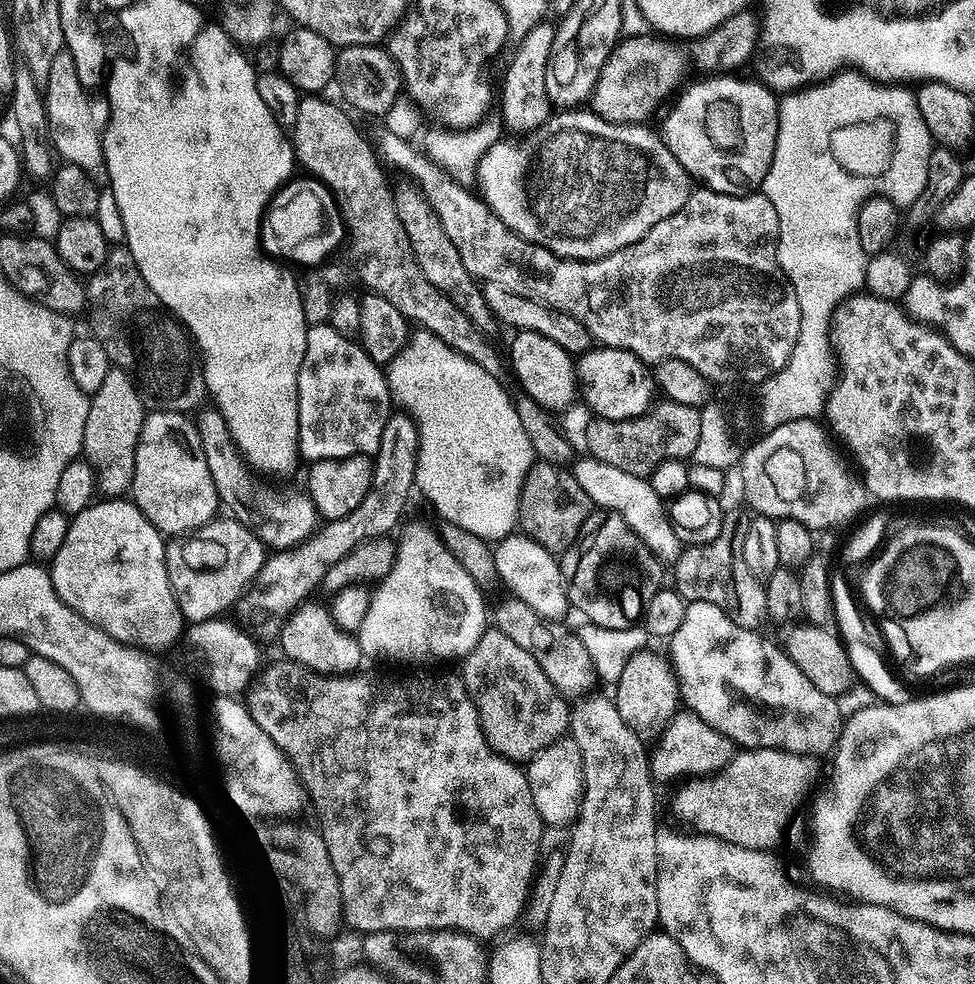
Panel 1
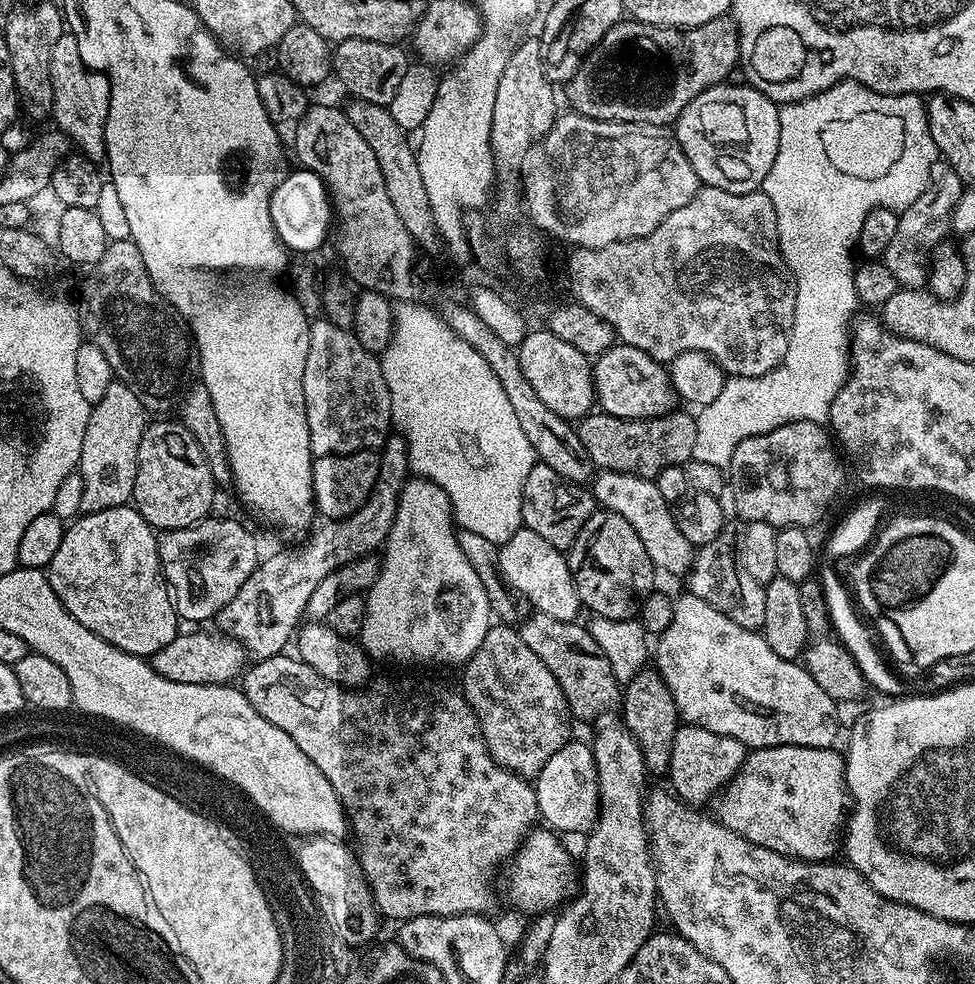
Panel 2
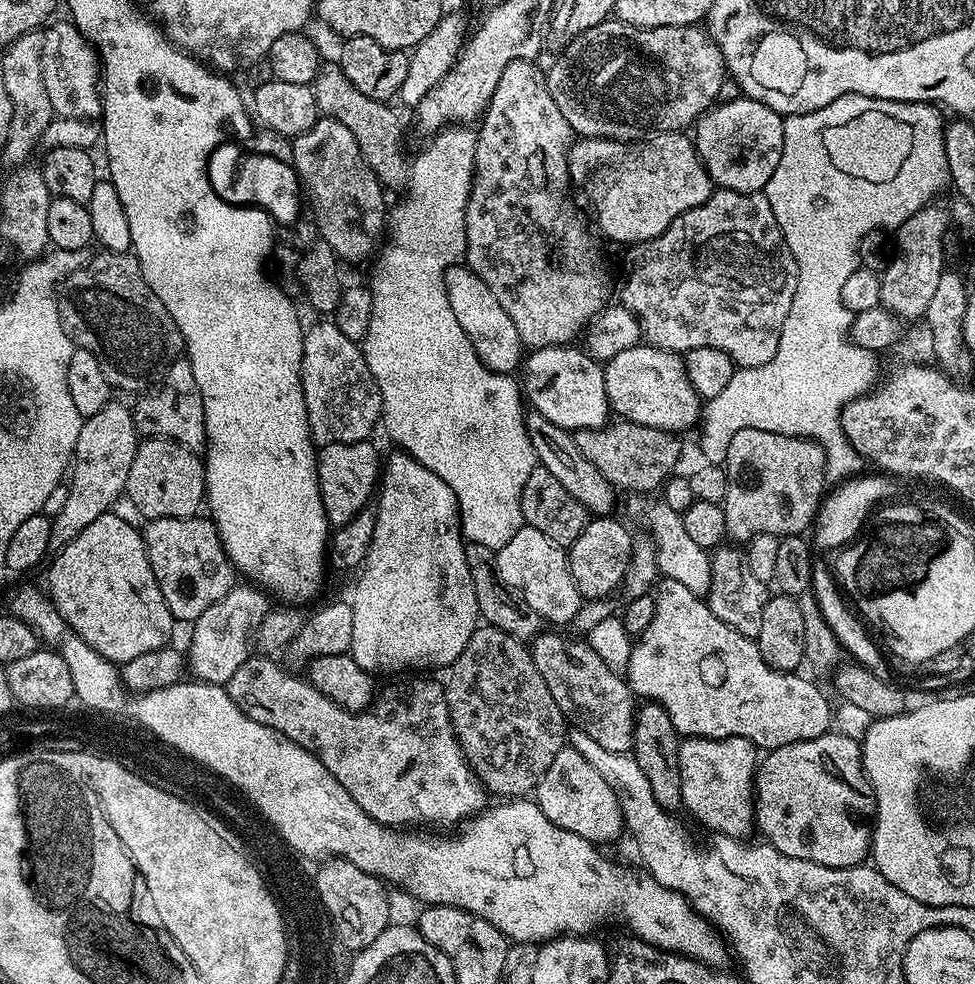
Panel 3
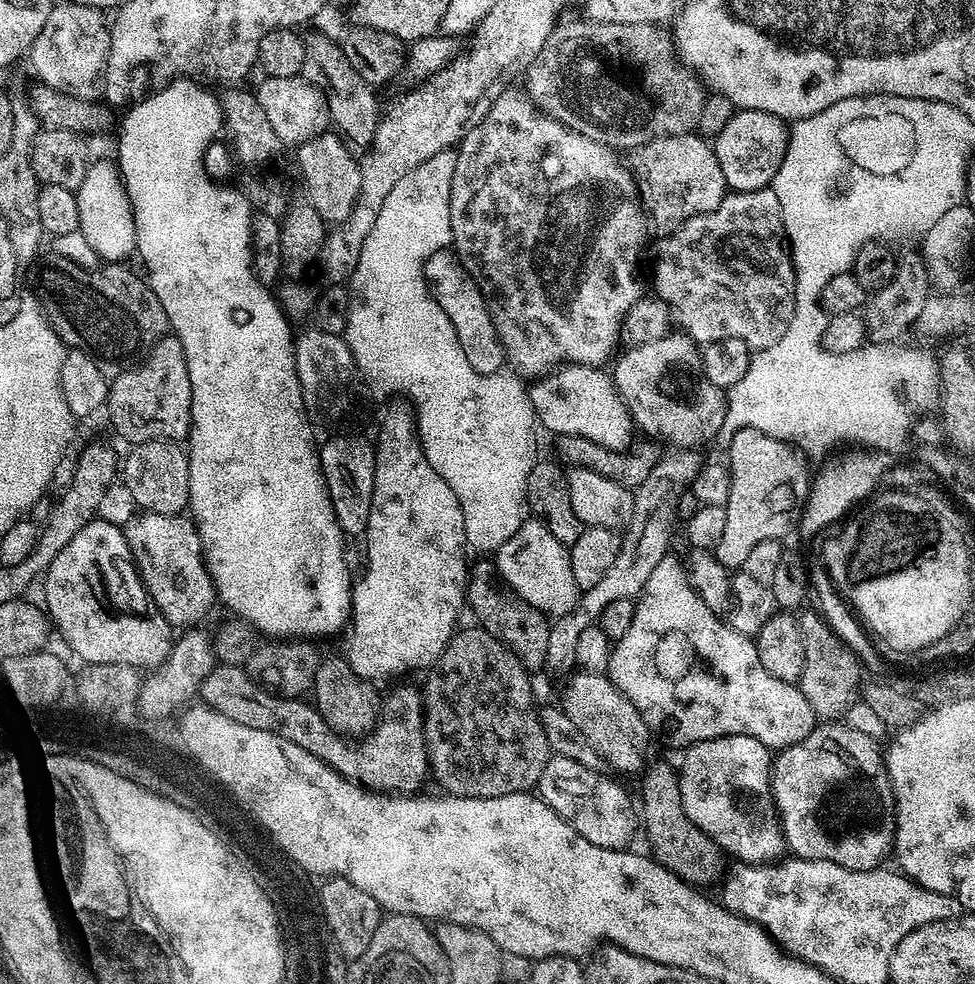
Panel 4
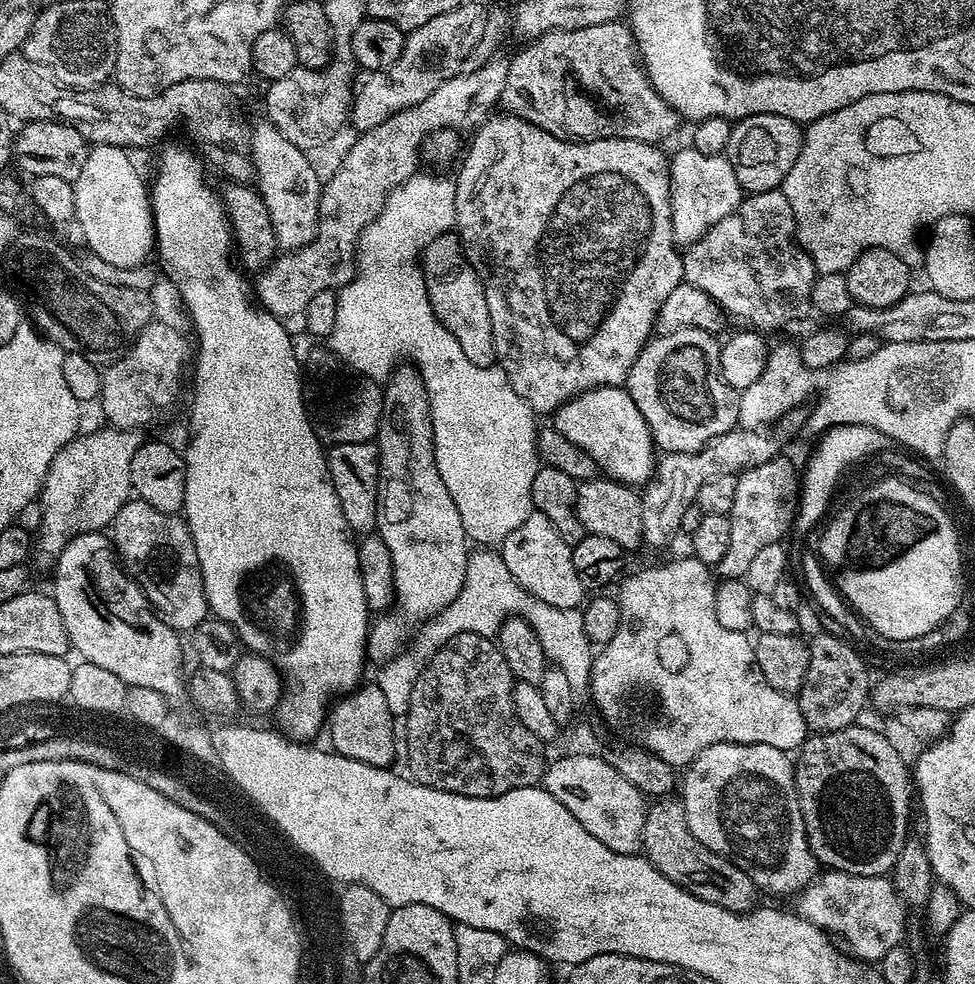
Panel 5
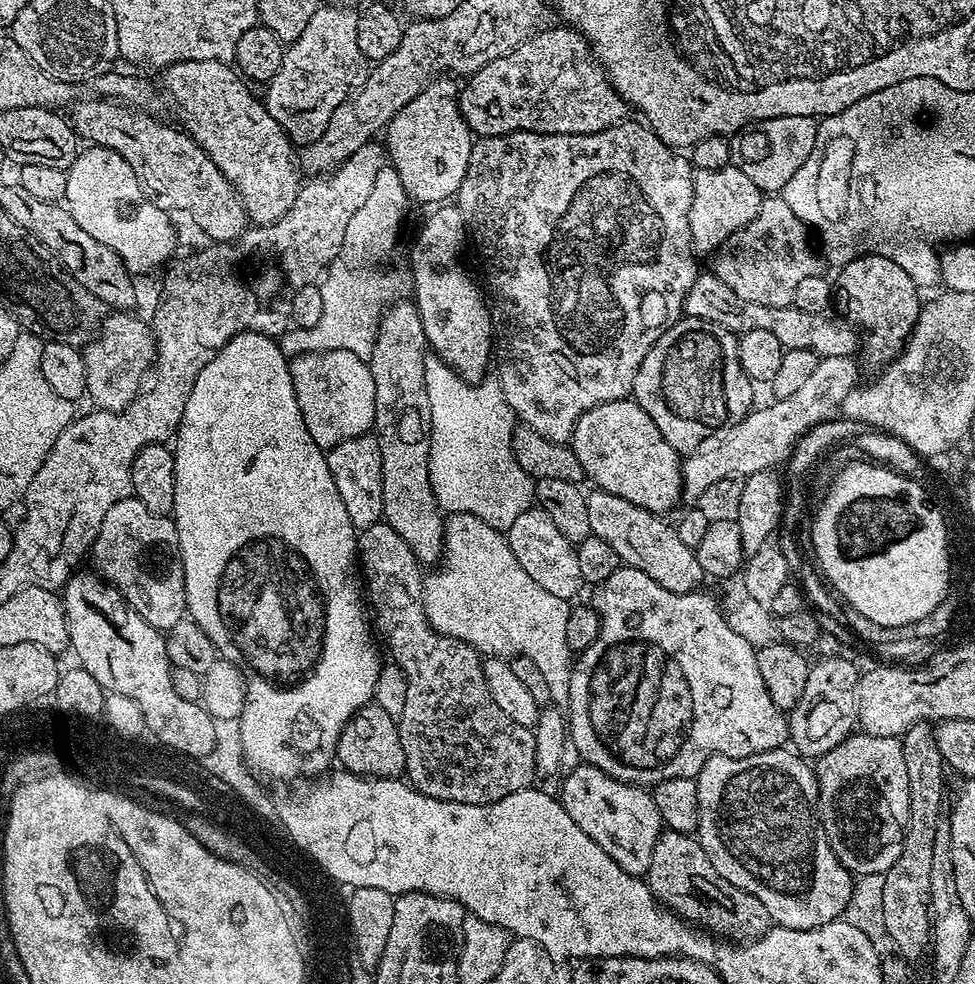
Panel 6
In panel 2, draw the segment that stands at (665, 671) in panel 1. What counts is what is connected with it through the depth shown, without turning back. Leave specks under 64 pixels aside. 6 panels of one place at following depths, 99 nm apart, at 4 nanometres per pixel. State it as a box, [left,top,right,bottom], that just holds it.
[622,670,681,773]

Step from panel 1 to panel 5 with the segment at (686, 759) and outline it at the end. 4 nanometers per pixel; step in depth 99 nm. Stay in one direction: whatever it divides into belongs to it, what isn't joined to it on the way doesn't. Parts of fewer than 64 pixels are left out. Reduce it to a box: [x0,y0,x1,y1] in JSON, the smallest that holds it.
[682,746,818,897]

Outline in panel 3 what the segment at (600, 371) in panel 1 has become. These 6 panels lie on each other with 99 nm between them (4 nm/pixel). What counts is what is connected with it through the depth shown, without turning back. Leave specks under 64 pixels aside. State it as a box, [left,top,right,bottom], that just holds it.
[603,342,702,434]

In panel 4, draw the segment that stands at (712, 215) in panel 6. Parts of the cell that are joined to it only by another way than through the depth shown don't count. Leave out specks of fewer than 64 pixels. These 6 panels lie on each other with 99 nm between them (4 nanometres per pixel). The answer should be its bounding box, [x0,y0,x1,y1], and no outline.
[642,132,726,222]

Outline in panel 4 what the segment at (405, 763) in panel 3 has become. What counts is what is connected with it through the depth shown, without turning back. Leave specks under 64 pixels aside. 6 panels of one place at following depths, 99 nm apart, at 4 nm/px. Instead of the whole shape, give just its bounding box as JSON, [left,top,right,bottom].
[199,666,427,790]

